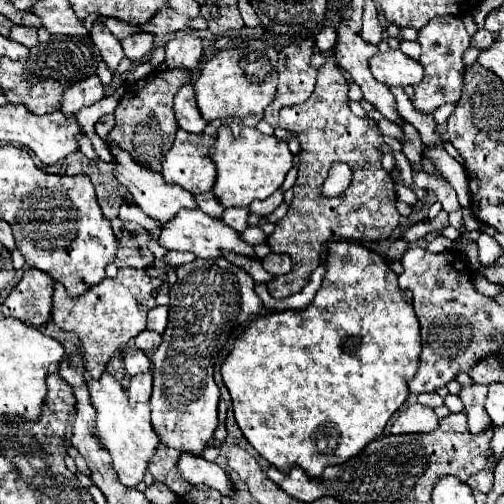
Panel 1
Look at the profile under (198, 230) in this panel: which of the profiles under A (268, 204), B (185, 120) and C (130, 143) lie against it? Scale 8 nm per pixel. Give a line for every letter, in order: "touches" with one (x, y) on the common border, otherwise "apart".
A: apart
B: apart
C: apart

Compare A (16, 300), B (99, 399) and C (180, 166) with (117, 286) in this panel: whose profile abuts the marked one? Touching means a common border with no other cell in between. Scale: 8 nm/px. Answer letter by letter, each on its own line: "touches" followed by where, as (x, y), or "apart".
A: touches (52, 301)
B: touches (99, 377)
C: apart

